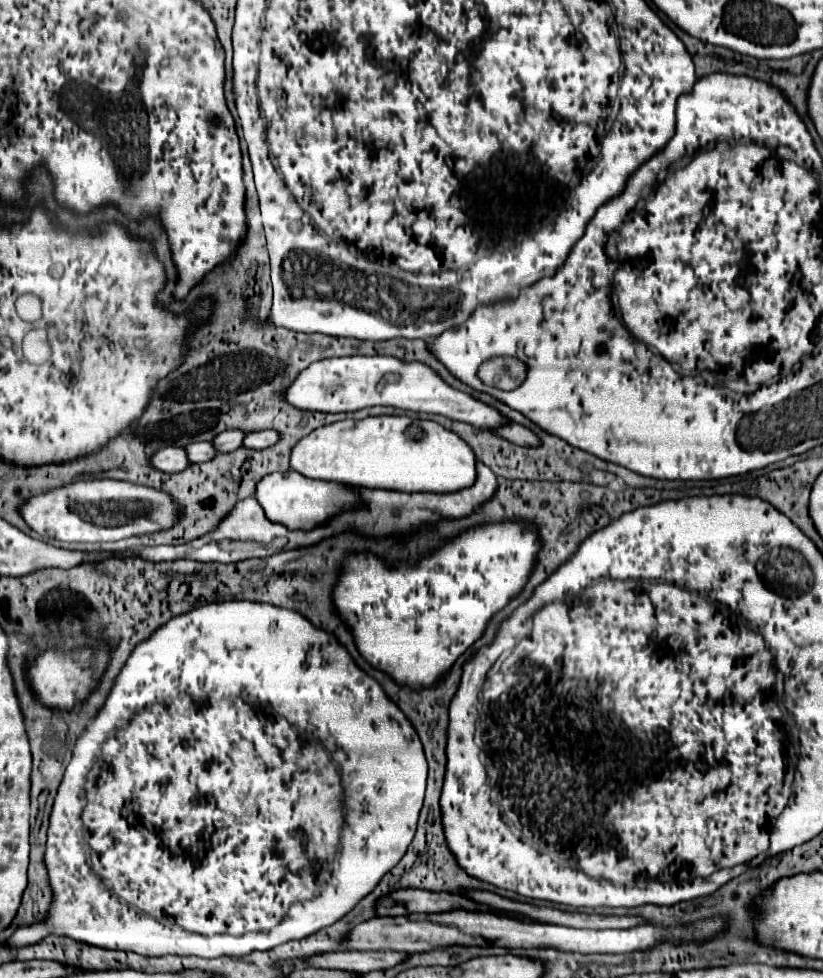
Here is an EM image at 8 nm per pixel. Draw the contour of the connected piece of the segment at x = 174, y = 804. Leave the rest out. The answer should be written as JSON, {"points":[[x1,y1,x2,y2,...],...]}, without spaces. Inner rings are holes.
{"points":[[230,600,230,602,224,602,224,604,204,604,204,606,200,606,200,608,196,608,196,610,192,610,192,612,188,612,188,614,184,614,184,616,178,616,178,618,172,618,172,620,170,620,170,622,168,622,168,624,164,624,164,628,160,628,160,632,154,632,154,634,152,634,152,638,148,638,148,640,146,640,146,642,144,642,144,644,138,644,138,646,136,646,136,652,132,652,132,656,130,656,130,660,128,660,128,664,126,664,126,668,122,668,122,672,120,672,120,676,118,676,118,680,116,680,116,684,114,684,114,688,112,688,112,692,110,692,110,696,108,696,108,700,106,700,106,704,104,704,104,708,102,708,102,710,100,710,100,712,98,712,98,716,96,716,96,720,94,720,94,722,92,722,92,726,88,726,88,728,86,728,86,734,84,734,84,736,80,736,80,740,78,740,78,742,76,742,76,748,74,748,74,756,72,756,72,762,70,762,70,764,68,764,68,768,66,768,66,774,64,774,64,780,62,780,62,784,60,784,60,792,58,792,58,794,56,794,56,800,54,800,54,808,52,808,52,816,50,816,50,828,48,828,48,842,46,842,46,868,48,868,48,872,50,872,50,884,52,884,52,890,54,890,54,902,52,902,52,908,50,908,50,914,48,914,48,916,46,916,46,920,42,920,42,922,36,922,36,924,32,924,32,926,26,926,26,928,20,928,20,930,14,930,14,934,12,934,12,936,10,936,10,938,8,938,8,940,6,940,6,942,4,942,4,946,6,946,6,948,10,948,10,950,18,950,18,948,22,948,22,946,30,946,30,944,34,944,34,942,38,942,38,940,42,940,42,938,44,938,44,936,48,936,48,934,52,934,52,932,56,932,56,934,64,934,64,936,70,936,70,938,74,938,74,940,80,940,80,942,86,942,86,944,94,944,94,946,100,946,100,948,110,948,110,950,128,950,128,952,136,952,136,954,142,954,142,956,166,956,166,954,182,954,182,956,190,956,190,954,194,954,194,956,202,956,202,958,218,958,218,956,224,956,224,954,228,954,228,956,244,956,244,954,250,954,250,952,254,952,254,950,270,950,270,948,274,948,274,946,278,946,278,944,284,944,284,942,288,942,288,940,296,940,296,938,304,938,304,936,308,936,308,934,314,934,314,932,318,932,318,930,320,930,320,928,324,928,324,926,330,926,330,924,334,924,334,922,336,922,336,920,340,920,340,918,342,918,342,916,344,916,344,914,346,914,346,912,350,912,350,910,352,910,352,908,354,908,354,906,356,906,356,902,358,902,358,900,360,900,360,898,362,898,362,896,366,896,366,894,368,894,368,892,372,892,372,890,374,890,374,886,376,886,376,884,378,884,378,882,380,882,380,878,382,878,382,876,384,876,384,874,386,874,386,872,388,872,388,870,390,870,390,868,392,868,392,866,396,866,396,864,398,864,398,862,400,862,400,858,402,858,402,856,404,856,404,852,406,852,406,848,408,848,408,844,410,844,410,842,412,842,412,838,414,838,414,832,416,832,416,822,418,822,418,814,420,814,420,810,422,810,422,800,424,800,424,790,426,790,426,774,428,774,428,766,426,766,426,758,424,758,424,752,422,752,422,744,420,744,420,738,418,738,418,736,416,736,416,730,414,730,414,728,412,728,412,724,410,724,410,722,408,722,408,718,406,718,406,716,404,716,404,714,402,714,402,712,400,712,400,710,396,710,396,704,394,704,394,702,392,702,392,700,390,700,390,698,388,698,388,696,386,696,386,694,384,694,384,690,382,690,382,688,380,688,380,684,378,684,378,682,376,682,376,680,374,680,374,678,370,678,370,676,368,676,368,674,366,674,366,672,362,672,362,670,360,670,360,668,358,668,358,666,356,666,356,664,354,664,354,662,352,662,352,658,350,658,350,656,348,656,348,652,346,652,346,650,344,650,344,648,342,648,342,646,340,646,340,644,338,644,338,642,336,642,336,640,334,640,334,636,332,636,332,634,326,634,326,632,324,632,324,630,318,630,318,628,312,628,312,624,308,624,308,620,304,620,304,616,300,616,300,614,298,614,298,612,292,612,292,610,288,610,288,608,272,608,272,606,270,606,270,604,252,604,252,602,246,602,246,600],[86,774,88,774,88,804,86,804,86,798,84,798,84,794,86,794]]}

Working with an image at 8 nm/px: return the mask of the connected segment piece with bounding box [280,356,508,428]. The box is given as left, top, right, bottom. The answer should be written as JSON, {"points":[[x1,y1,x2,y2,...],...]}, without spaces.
{"points":[[346,356,314,362,312,366,302,370,280,396,300,410,354,412,370,406,392,406,410,412,440,414,478,428,494,428,496,424,508,422,494,408,470,398,460,390,450,388,428,366,404,364,392,356]]}

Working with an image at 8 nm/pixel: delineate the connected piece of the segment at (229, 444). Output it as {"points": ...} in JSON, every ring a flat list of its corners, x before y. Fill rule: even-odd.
{"points":[[226,430,226,432,220,432,220,436,214,436,212,444,214,444,216,452,226,454,226,452,240,448,242,438,244,438,244,432,240,432,240,430]]}

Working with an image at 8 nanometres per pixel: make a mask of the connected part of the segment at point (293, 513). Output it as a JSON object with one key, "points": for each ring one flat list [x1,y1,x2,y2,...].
{"points":[[274,472,264,476,256,484,254,498,262,506,268,520,284,524,286,528,300,530,300,528,314,528,316,524,322,524,336,512,352,506,358,498,342,484,324,484,324,480,308,480,306,476,300,476,298,472]]}

